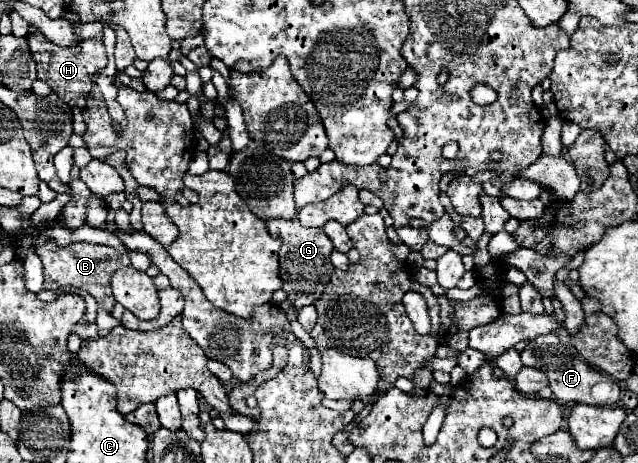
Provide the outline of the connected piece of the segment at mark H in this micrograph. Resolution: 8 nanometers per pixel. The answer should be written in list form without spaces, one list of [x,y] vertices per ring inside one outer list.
[[[32,33],[30,35],[30,51],[32,57],[36,61],[38,67],[38,79],[46,81],[50,85],[50,89],[54,93],[58,93],[58,97],[68,103],[70,107],[78,107],[78,109],[86,109],[86,101],[88,101],[88,93],[90,93],[90,77],[100,71],[102,67],[106,67],[106,51],[104,51],[104,41],[100,37],[88,39],[88,41],[80,41],[78,45],[70,45],[72,49],[62,49],[60,45],[54,45],[52,41],[46,41],[46,37],[42,37],[42,33]]]

